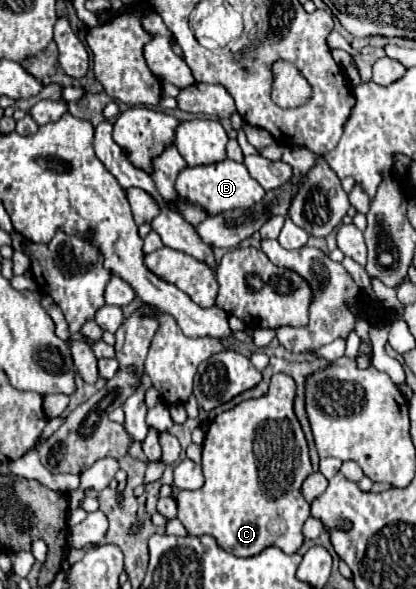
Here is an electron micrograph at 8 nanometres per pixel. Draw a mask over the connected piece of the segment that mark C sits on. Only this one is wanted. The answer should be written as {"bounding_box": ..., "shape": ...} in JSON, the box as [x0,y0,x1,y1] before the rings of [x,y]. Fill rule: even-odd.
{"bounding_box":[177,374,313,558],"shape":[[[273,374],[267,394],[261,398],[243,400],[241,404],[217,414],[207,428],[203,440],[203,474],[205,484],[199,490],[181,490],[177,494],[179,514],[177,518],[183,522],[189,534],[201,536],[209,534],[217,540],[219,548],[231,552],[241,558],[251,558],[263,552],[269,546],[281,548],[285,554],[295,554],[303,544],[303,522],[309,518],[309,502],[301,496],[303,480],[313,472],[309,460],[309,446],[301,424],[293,412],[297,384],[287,374]],[[265,450],[265,488],[259,472],[259,458]]]}

